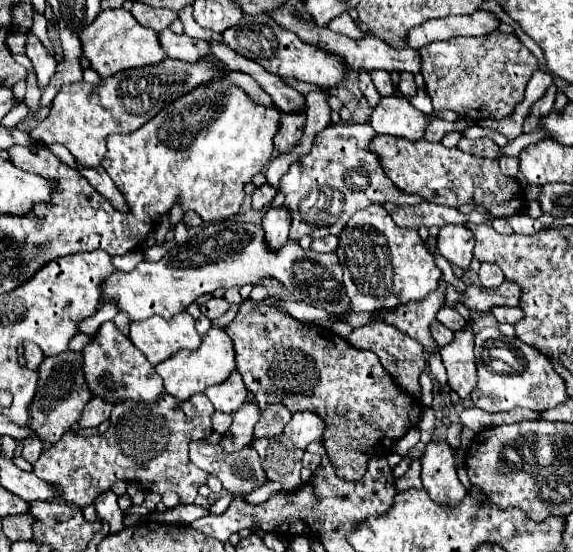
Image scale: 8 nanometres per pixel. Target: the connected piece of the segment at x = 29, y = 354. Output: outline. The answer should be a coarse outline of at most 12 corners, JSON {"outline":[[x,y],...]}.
{"outline":[[24,343],[24,357],[30,369],[38,369],[44,353],[36,343]]}

